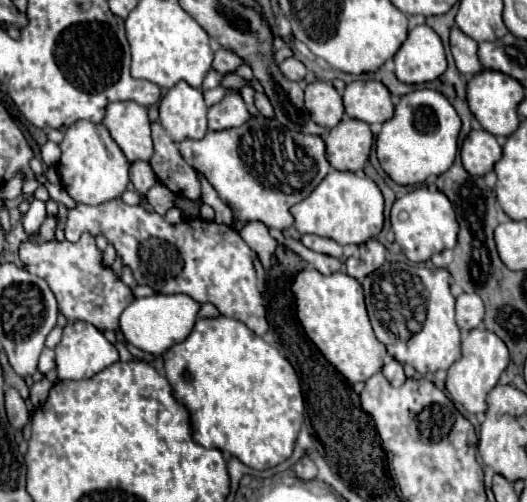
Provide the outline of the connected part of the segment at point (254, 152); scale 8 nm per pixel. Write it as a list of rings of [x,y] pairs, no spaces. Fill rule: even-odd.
[[[258,116],[240,128],[206,132],[202,140],[184,140],[180,142],[180,152],[184,160],[214,186],[220,200],[234,208],[234,218],[260,220],[270,228],[282,230],[294,224],[290,206],[302,202],[318,186],[316,180],[322,182],[330,172],[324,140],[294,130],[288,134],[288,130],[290,128],[282,128],[276,118]],[[236,140],[240,152],[236,152]]]

